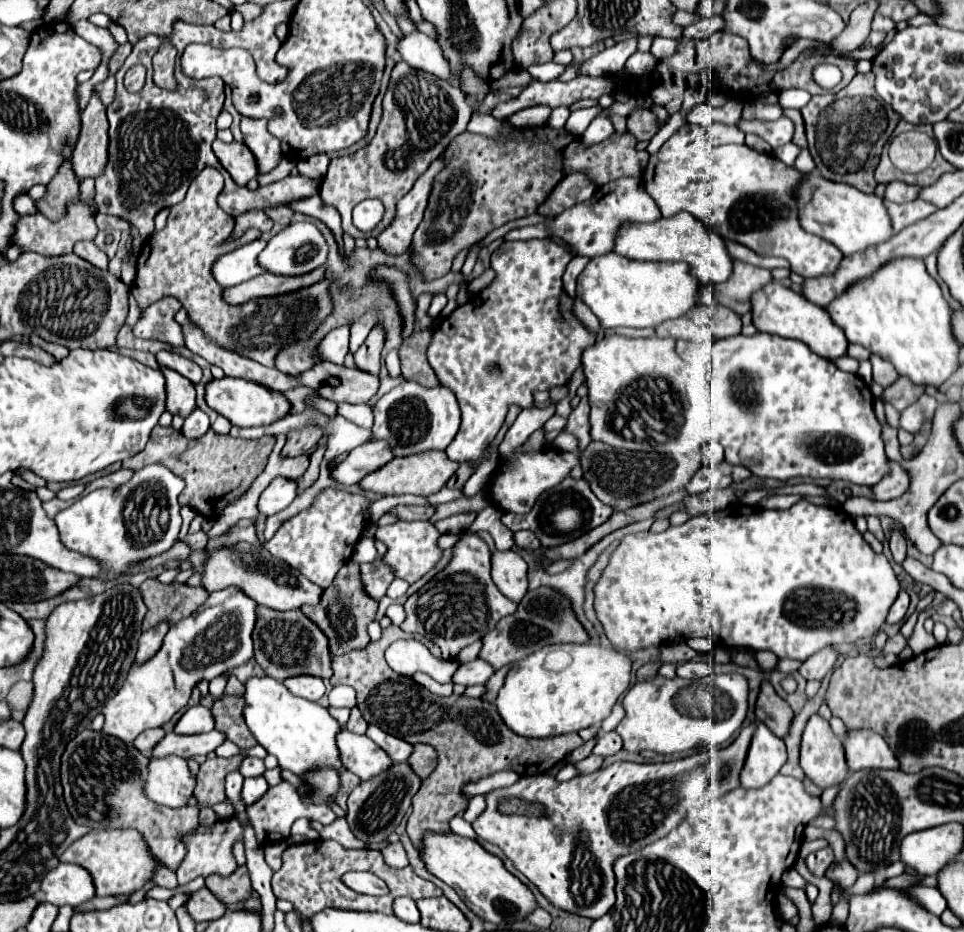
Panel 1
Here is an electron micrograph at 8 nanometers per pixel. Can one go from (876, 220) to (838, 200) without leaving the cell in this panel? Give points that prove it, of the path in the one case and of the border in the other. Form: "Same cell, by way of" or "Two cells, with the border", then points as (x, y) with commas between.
Same cell, by way of (856, 216)

